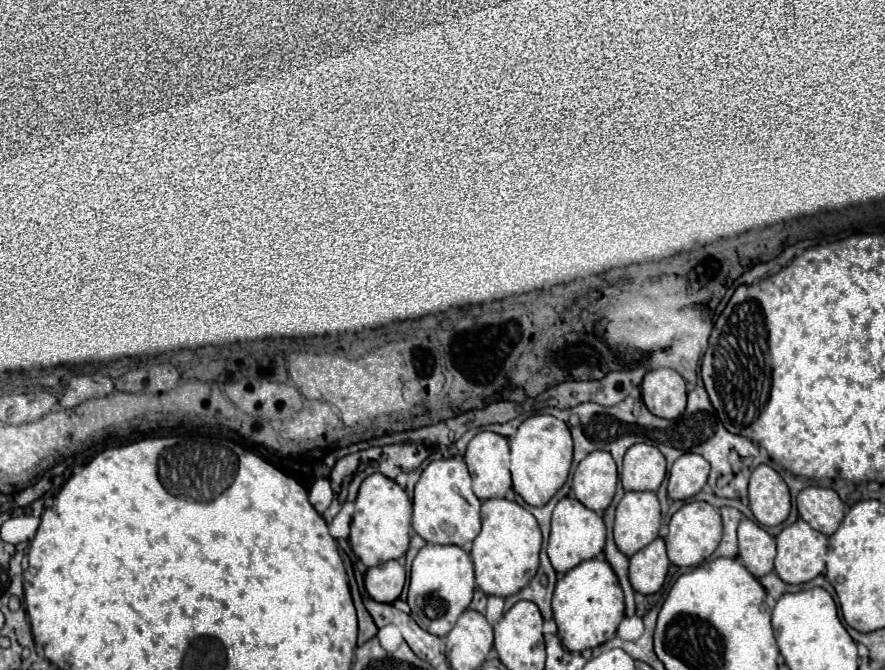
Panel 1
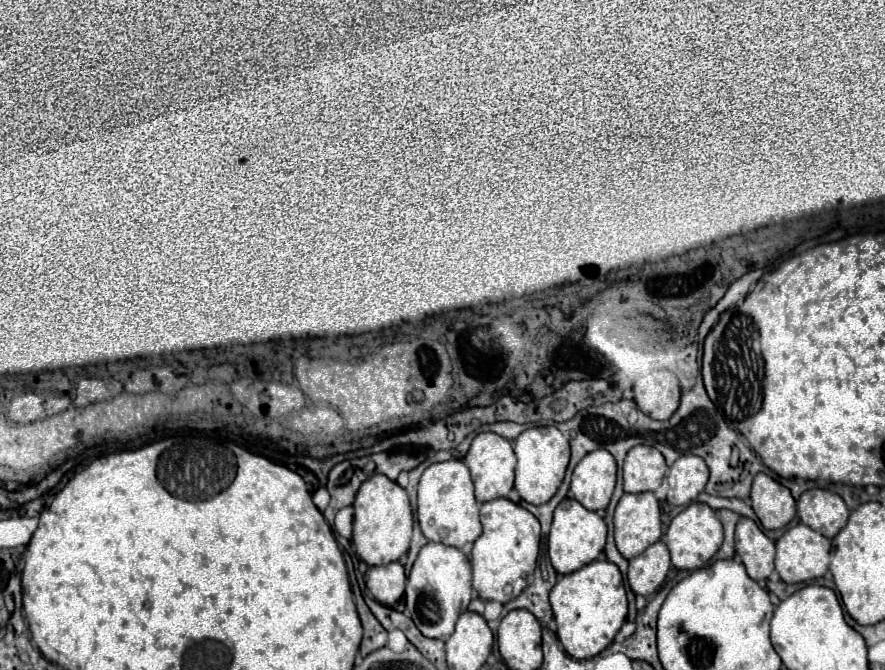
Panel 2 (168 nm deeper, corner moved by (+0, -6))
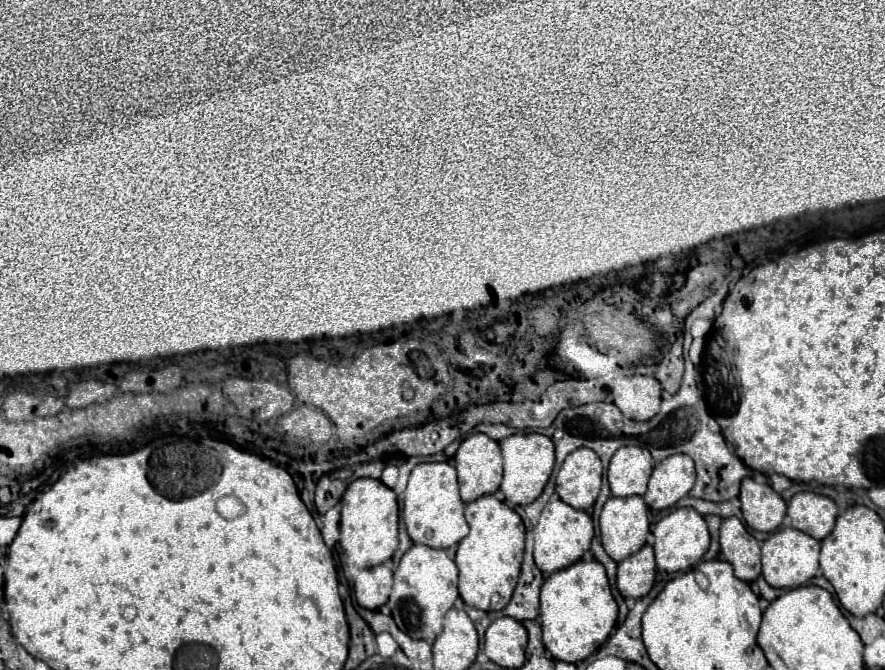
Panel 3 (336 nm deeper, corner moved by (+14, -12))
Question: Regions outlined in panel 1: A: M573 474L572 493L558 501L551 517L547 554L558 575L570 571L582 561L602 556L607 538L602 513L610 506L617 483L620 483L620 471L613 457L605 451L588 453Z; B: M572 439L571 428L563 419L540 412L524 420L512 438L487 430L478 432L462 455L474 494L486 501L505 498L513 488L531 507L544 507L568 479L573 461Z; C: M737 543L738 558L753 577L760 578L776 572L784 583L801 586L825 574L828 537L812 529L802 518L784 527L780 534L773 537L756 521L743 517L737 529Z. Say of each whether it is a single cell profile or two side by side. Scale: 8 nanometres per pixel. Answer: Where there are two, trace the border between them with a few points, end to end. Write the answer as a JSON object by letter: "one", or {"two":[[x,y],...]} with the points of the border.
{"A":{"two":[[571,493],[583,504],[601,513]]},"B":{"two":[[509,438],[510,458],[508,470],[513,487]]},"C":{"two":[[775,537],[776,554],[773,571]]}}

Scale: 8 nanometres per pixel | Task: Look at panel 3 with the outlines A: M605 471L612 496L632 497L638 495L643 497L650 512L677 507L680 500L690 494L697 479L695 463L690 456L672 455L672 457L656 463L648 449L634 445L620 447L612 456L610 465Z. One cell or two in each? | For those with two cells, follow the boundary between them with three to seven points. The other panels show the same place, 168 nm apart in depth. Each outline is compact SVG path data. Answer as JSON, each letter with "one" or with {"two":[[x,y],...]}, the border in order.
{"A":{"two":[[656,463],[650,473],[643,496]]}}

